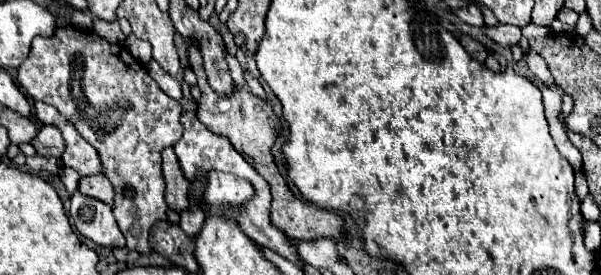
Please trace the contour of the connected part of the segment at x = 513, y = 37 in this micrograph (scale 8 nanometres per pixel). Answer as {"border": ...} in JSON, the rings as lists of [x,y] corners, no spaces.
{"border":[[[498,25],[496,29],[486,29],[486,35],[490,39],[494,39],[498,45],[518,45],[520,37],[522,37],[522,29],[520,27],[514,27],[514,25]]]}

